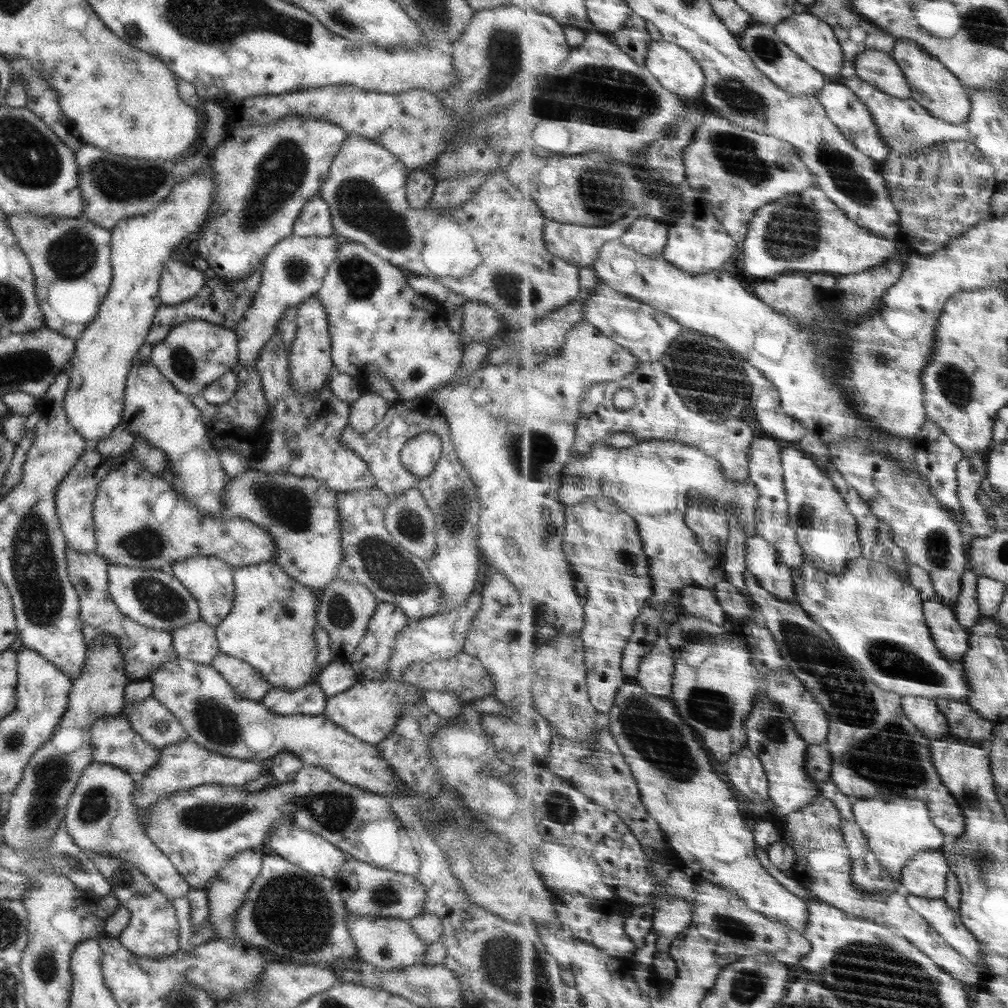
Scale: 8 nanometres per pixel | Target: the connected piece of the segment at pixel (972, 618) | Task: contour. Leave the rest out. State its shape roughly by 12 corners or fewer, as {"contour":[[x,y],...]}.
{"contour":[[967,566],[956,604],[960,623],[973,629],[982,619],[980,577]]}

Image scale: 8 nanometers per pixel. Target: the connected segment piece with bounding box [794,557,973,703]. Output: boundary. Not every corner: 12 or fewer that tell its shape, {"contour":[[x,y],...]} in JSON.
{"contour":[[888,564],[796,568],[798,602],[880,687],[968,703]]}

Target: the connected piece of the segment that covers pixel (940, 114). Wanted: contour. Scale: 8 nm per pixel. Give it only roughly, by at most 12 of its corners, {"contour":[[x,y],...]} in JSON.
{"contour":[[898,39],[893,56],[913,98],[952,124],[970,120],[970,90],[936,55]]}

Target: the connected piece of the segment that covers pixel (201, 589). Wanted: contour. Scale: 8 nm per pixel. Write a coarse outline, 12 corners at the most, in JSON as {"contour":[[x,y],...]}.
{"contour":[[190,556],[170,572],[217,627],[234,602],[233,570],[216,556]]}

